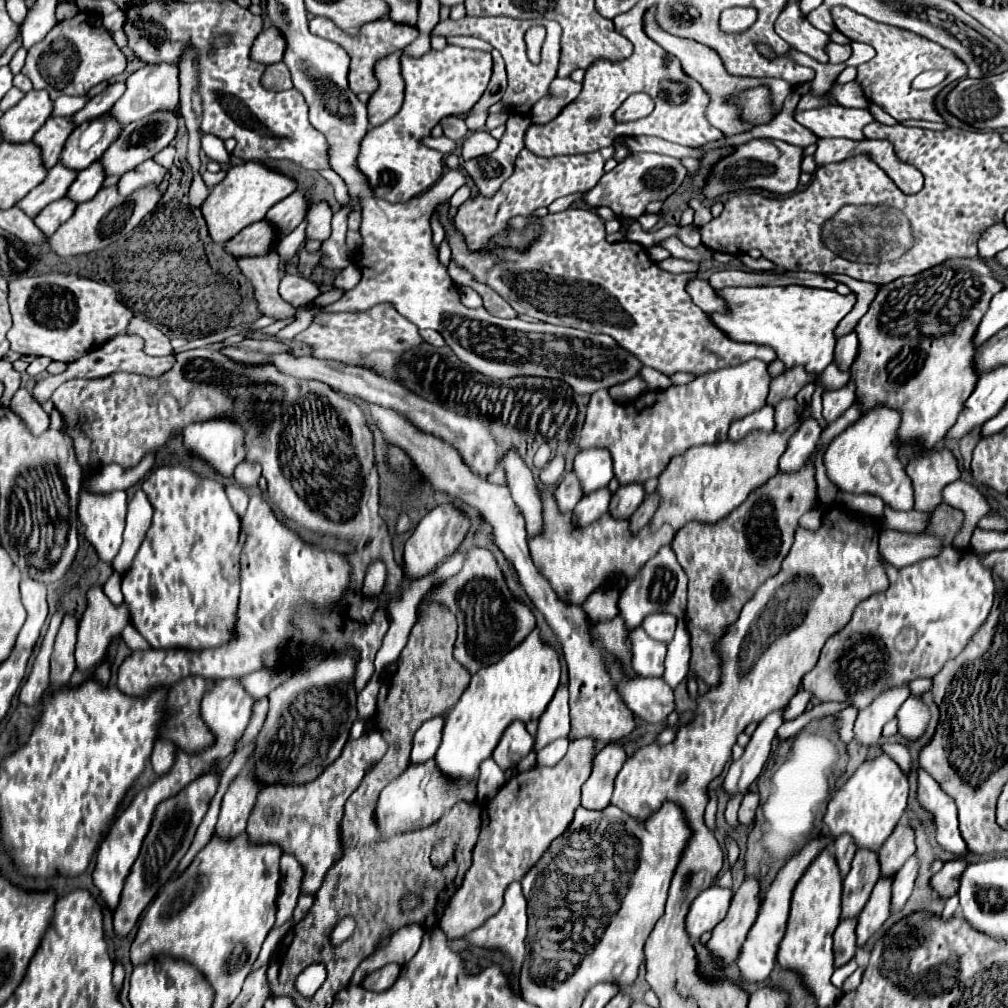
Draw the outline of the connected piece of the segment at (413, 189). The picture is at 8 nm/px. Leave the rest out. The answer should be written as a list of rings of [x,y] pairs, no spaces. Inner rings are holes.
[[[447,45],[443,51],[431,49],[419,59],[403,57],[401,73],[405,79],[405,101],[401,111],[365,135],[357,157],[357,169],[365,175],[373,195],[389,203],[409,201],[427,191],[441,177],[443,155],[427,149],[421,137],[427,137],[443,115],[469,111],[479,101],[491,77],[491,53]]]

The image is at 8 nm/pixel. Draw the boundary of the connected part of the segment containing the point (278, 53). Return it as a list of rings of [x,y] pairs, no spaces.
[[[269,27],[261,31],[261,35],[257,35],[251,49],[251,59],[263,65],[271,65],[283,59],[283,51],[285,51],[285,39],[281,37],[279,31],[275,31],[275,27]]]

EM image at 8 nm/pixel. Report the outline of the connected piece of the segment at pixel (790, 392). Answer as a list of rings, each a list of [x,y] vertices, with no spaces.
[[[803,367],[785,369],[779,377],[773,377],[773,383],[769,385],[767,403],[769,405],[777,405],[781,399],[795,397],[799,393],[799,389],[809,381],[813,381],[813,375],[807,373],[807,377],[805,377],[805,369]]]

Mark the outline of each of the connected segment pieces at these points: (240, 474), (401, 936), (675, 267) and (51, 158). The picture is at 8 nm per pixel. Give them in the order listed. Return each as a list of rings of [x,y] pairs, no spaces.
[[[239,463],[237,469],[235,469],[235,481],[241,485],[241,487],[255,487],[259,477],[261,477],[261,465],[257,467],[257,463]]]
[[[407,923],[405,927],[399,927],[399,929],[393,933],[393,937],[391,937],[391,941],[389,941],[389,945],[387,945],[385,949],[381,949],[381,951],[377,951],[375,955],[367,957],[367,959],[355,969],[351,983],[353,983],[353,985],[359,985],[361,979],[363,979],[363,975],[365,975],[367,971],[379,969],[379,967],[383,967],[385,963],[399,963],[399,965],[407,963],[407,961],[417,953],[417,949],[419,949],[419,945],[421,945],[421,935],[423,935],[423,929],[421,929],[419,923]]]
[[[669,257],[669,259],[661,261],[659,267],[669,271],[669,273],[685,273],[685,271],[697,271],[699,269],[699,265],[695,265],[691,261],[685,261],[685,259],[675,259],[675,257]]]
[[[51,117],[33,137],[33,143],[41,149],[45,169],[53,167],[59,161],[59,153],[73,131],[69,117]]]

